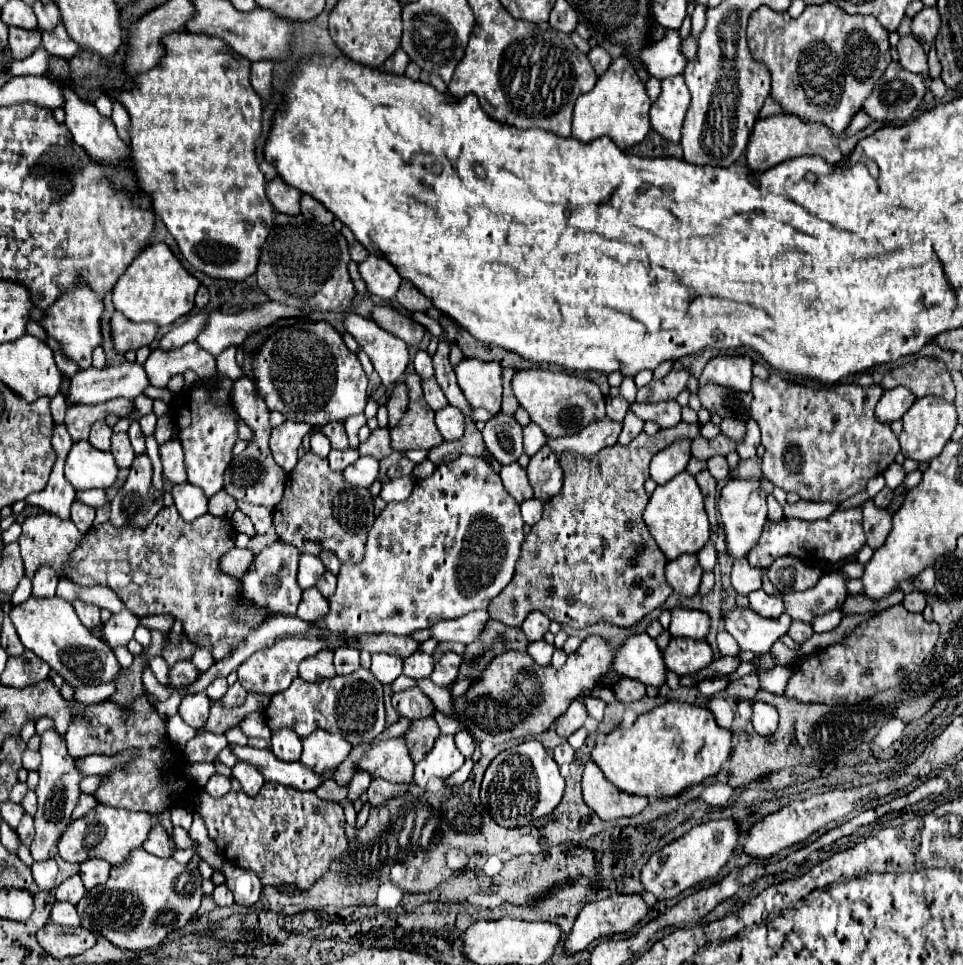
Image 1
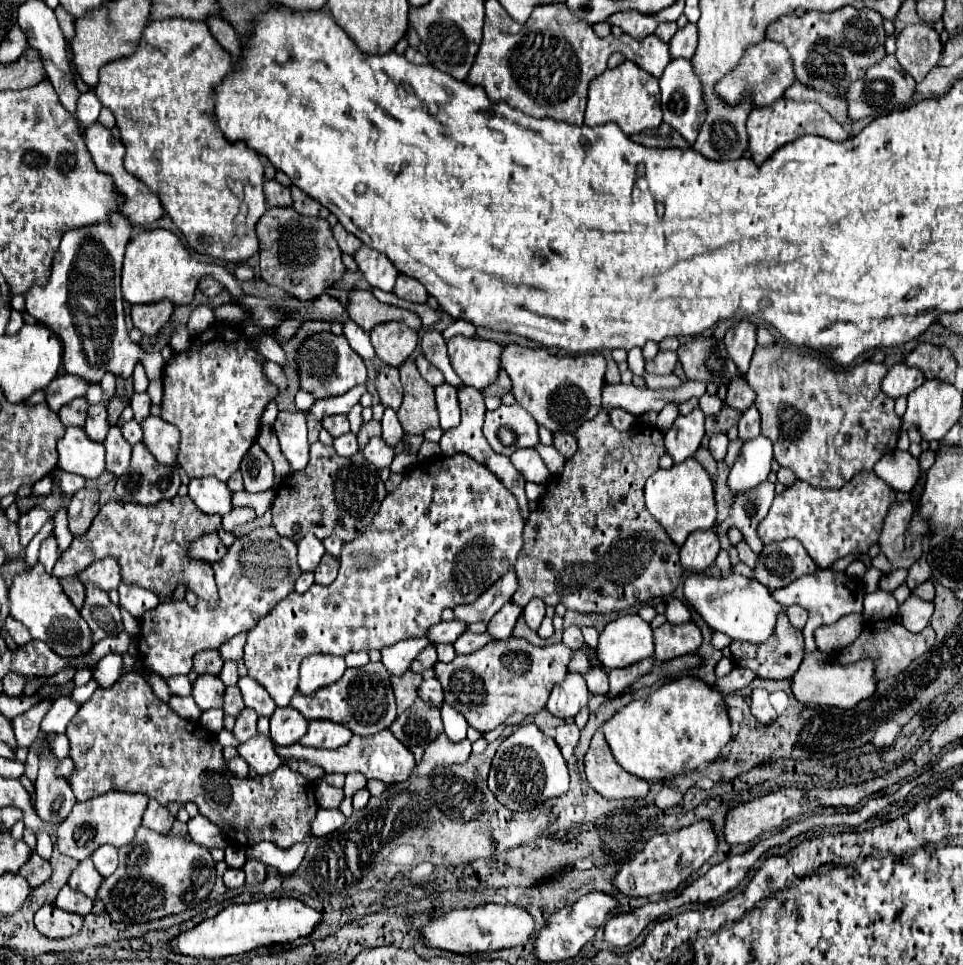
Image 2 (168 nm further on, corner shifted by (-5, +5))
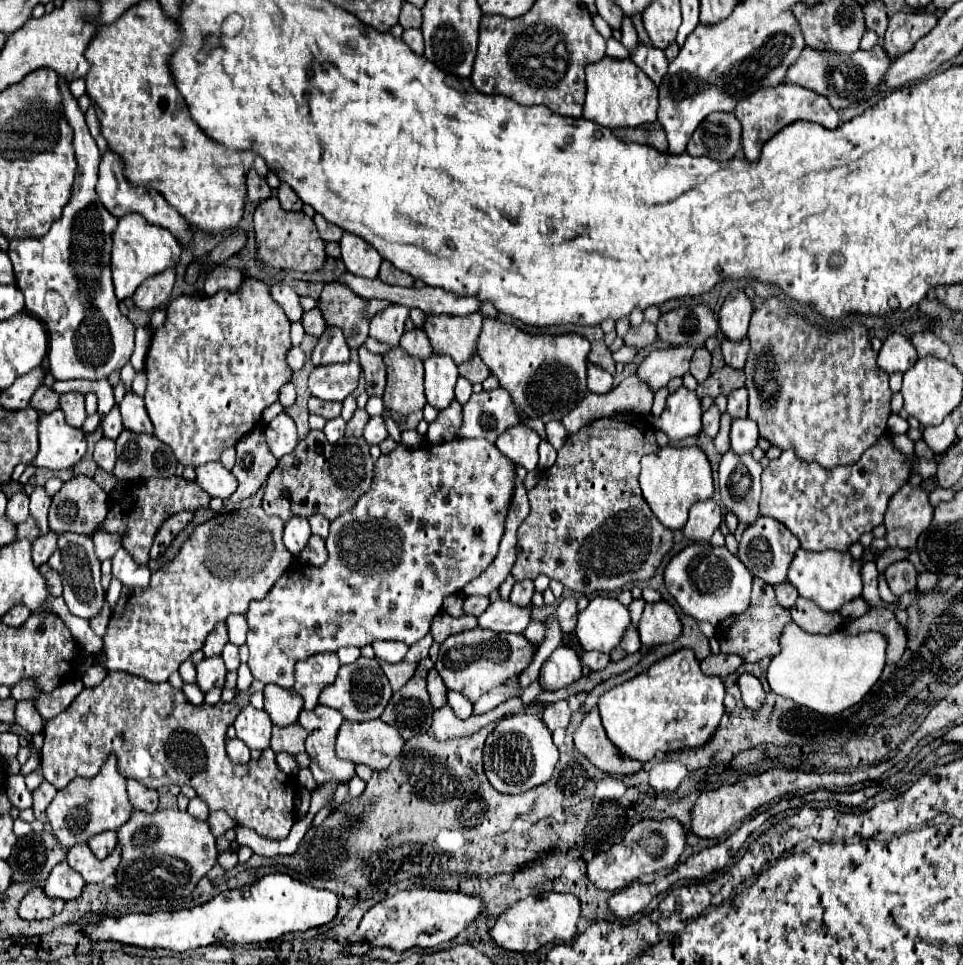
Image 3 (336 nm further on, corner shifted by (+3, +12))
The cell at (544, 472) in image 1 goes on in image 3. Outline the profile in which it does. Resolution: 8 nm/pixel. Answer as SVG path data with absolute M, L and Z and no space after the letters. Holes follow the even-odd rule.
M631 374L609 394L597 396L593 392L587 392L585 400L581 400L581 404L577 404L577 408L573 408L573 412L563 418L563 424L569 432L575 432L593 422L595 418L611 414L631 412L647 416L651 412L651 404L653 390L649 388L649 384L641 382L637 374Z

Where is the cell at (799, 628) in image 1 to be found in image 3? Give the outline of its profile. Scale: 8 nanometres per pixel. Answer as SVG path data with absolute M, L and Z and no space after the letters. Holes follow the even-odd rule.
M787 580L775 586L775 594L777 594L779 604L785 606L785 608L791 608L797 600L797 588L793 588L793 584L789 584Z

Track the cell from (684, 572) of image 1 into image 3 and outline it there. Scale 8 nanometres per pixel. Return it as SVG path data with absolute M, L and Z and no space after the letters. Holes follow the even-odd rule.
M713 498L701 500L693 504L693 508L689 510L689 520L683 528L683 534L689 540L709 540L713 532L719 528L721 520L723 520L721 506Z

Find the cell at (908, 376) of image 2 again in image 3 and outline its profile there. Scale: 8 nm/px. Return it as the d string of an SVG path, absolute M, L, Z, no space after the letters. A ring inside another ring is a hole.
M891 332L879 350L877 364L887 374L893 374L893 372L907 372L915 364L915 360L917 350L913 348L911 338L899 332Z

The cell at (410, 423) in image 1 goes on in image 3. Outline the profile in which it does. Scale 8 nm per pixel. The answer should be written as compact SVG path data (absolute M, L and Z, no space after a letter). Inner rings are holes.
M399 346L383 354L387 366L387 388L383 394L385 410L409 414L421 410L427 400L423 394L423 362L409 356Z

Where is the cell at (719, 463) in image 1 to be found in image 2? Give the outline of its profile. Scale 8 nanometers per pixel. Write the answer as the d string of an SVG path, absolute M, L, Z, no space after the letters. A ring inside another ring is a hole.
M713 435L709 439L709 451L713 455L715 461L723 461L725 459L725 451L727 451L727 435Z

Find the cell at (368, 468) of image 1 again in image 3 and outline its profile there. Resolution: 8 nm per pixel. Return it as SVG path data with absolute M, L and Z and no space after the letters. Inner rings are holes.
M375 416L375 418L371 418L371 420L367 422L363 438L365 438L369 444L381 444L387 436L389 436L389 434L387 434L387 426L385 426L383 416Z

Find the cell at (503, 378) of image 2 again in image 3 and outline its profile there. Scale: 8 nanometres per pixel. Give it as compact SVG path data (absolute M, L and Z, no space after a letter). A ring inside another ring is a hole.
M473 356L473 360L467 360L465 364L459 364L459 376L473 382L483 382L489 376L489 368L479 360L479 356Z

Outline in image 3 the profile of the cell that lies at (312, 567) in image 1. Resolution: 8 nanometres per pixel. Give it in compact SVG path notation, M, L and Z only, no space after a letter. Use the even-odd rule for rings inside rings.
M293 516L293 518L285 524L283 544L287 546L287 550L289 550L291 554L299 554L299 552L307 546L309 536L311 536L311 528L309 528L307 518L303 518L303 516Z

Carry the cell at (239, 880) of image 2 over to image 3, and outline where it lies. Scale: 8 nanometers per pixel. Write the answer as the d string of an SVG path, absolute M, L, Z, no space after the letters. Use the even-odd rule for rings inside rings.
M225 850L219 854L219 864L225 868L225 870L231 870L237 866L237 852L235 850Z

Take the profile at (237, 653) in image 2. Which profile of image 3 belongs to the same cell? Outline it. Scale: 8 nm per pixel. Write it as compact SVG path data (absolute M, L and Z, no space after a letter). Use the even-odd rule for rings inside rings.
M229 616L227 618L227 628L229 628L229 642L243 646L245 644L245 636L247 636L247 620L245 616Z

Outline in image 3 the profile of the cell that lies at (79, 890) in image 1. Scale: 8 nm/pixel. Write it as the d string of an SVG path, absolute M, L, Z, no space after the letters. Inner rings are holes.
M75 844L73 848L69 848L67 862L83 876L87 884L99 884L115 874L117 866L121 864L121 847L118 844L107 860L97 860L87 844Z

